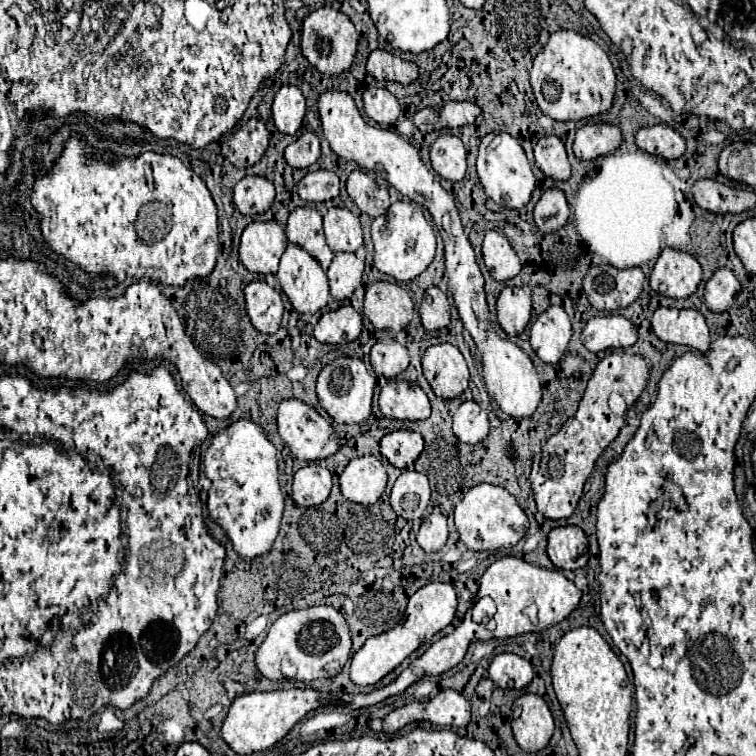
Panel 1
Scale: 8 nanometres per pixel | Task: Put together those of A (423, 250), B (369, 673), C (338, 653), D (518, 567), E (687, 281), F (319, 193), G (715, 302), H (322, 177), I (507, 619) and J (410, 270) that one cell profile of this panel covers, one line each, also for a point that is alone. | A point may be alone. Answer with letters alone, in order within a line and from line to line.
A J
B
C
D I
E
F H
G

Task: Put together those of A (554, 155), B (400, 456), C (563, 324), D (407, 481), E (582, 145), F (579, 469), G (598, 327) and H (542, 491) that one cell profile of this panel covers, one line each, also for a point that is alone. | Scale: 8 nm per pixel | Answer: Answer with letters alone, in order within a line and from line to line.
A
B
C
D
E
F H
G

